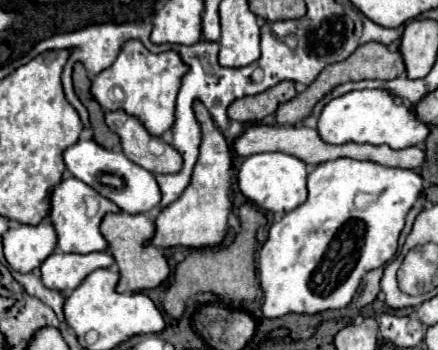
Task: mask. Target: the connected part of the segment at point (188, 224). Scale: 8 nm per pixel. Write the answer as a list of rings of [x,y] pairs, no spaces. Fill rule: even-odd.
[[[194,109],[194,113],[202,127],[200,157],[186,191],[156,217],[154,247],[214,247],[222,243],[228,229],[228,215],[232,211],[232,151],[210,113],[206,109]]]

